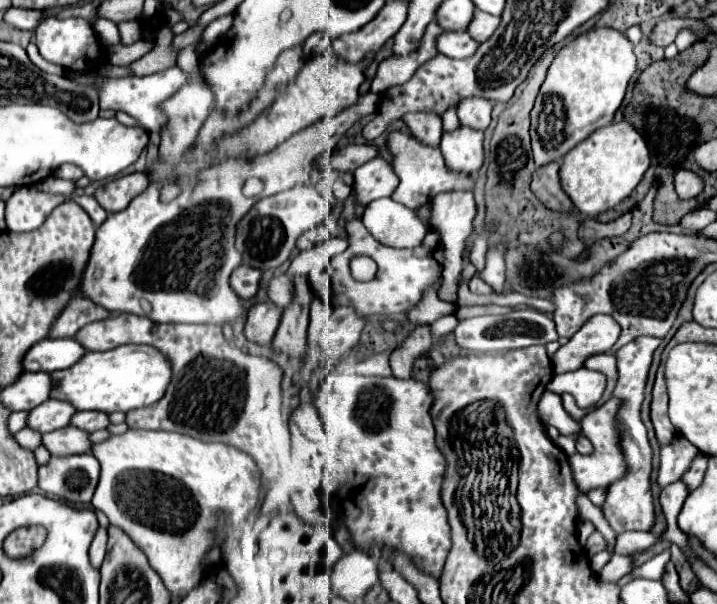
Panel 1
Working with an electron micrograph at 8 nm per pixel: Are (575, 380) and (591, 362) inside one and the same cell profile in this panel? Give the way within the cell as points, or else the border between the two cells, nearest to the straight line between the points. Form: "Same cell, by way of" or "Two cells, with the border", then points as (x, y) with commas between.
Two cells, with the border (583, 366), (586, 369), (597, 371), (606, 376), (606, 388), (602, 398), (596, 403), (596, 407)

